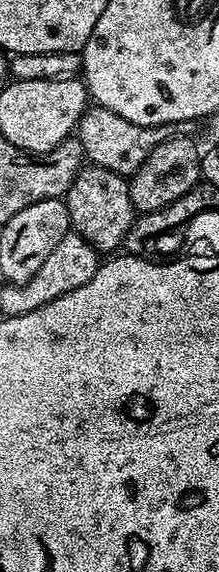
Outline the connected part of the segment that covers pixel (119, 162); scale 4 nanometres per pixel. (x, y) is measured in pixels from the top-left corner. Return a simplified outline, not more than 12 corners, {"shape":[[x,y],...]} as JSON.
{"shape":[[100,104],[76,136],[86,161],[129,178],[176,125],[137,125]]}

